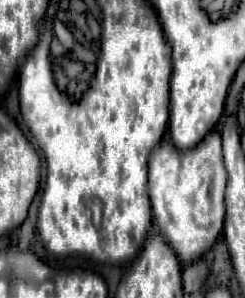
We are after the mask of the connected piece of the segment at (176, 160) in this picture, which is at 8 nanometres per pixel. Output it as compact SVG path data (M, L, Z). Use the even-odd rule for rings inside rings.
M217 129L209 131L197 147L187 149L187 151L173 147L171 139L167 137L153 149L149 157L149 197L151 197L151 207L155 213L155 225L161 227L159 231L163 233L165 241L173 245L181 261L195 261L219 237L223 229L223 219L225 219L223 193L225 193L225 167L223 167L223 157L221 157L221 135Z

